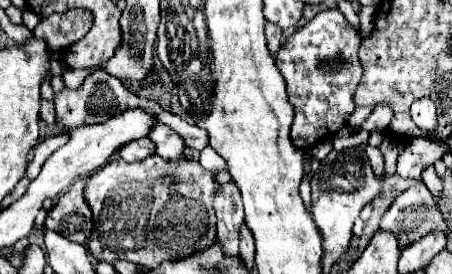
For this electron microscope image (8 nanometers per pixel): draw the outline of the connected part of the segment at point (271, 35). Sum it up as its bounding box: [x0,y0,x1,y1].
[265,25,283,55]

